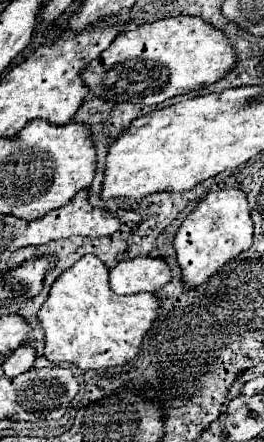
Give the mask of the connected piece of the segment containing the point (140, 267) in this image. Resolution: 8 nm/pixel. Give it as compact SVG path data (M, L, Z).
M139 256L135 260L119 262L109 272L109 284L115 294L155 292L171 280L171 268L163 258Z

